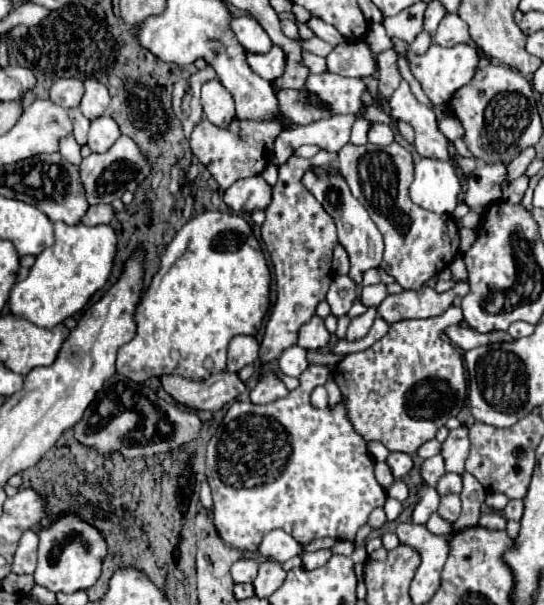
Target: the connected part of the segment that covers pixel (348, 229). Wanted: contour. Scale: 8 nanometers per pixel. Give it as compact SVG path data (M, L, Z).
M305 171L303 175L303 185L309 193L313 193L313 197L323 205L323 209L333 217L335 225L337 225L337 233L339 233L339 243L345 247L347 255L349 255L349 277L361 285L363 279L363 271L379 267L381 259L383 259L383 237L377 229L377 225L371 221L369 213L365 211L365 207L351 195L351 189L347 185L347 181L339 175L339 173L331 173L325 171L325 175L317 175L315 171Z

